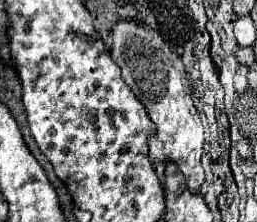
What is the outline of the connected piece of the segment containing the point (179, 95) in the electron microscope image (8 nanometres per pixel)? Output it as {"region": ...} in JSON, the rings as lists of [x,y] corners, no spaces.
{"region":[[[119,20],[111,28],[111,56],[123,72],[123,80],[133,88],[137,98],[145,104],[151,120],[155,122],[155,134],[149,136],[151,162],[171,160],[185,176],[187,188],[199,192],[203,182],[201,154],[203,154],[203,124],[197,108],[191,100],[191,82],[187,78],[181,58],[165,44],[157,30],[135,20]]]}

